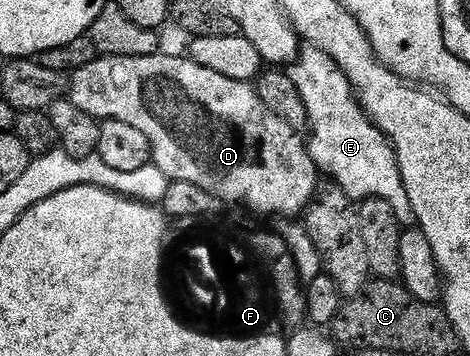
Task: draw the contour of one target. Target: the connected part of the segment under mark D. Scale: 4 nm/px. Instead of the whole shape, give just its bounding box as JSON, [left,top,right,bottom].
[68,53,320,221]

